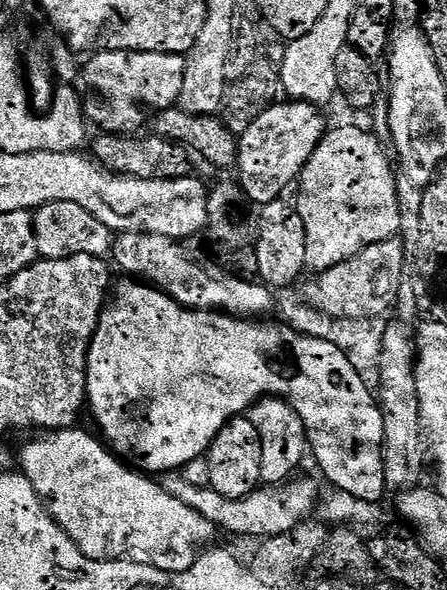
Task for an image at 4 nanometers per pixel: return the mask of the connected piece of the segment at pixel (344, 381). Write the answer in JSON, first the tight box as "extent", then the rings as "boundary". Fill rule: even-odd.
{"extent":[83,276,387,503],"boundary":[[[129,276],[122,277],[122,279],[121,287],[118,288],[113,303],[102,312],[101,319],[97,322],[97,331],[93,334],[93,343],[91,341],[88,343],[87,357],[83,362],[88,409],[93,409],[93,418],[101,425],[102,432],[100,431],[100,433],[103,435],[104,441],[122,459],[128,460],[134,467],[140,468],[153,476],[180,471],[182,469],[180,466],[191,465],[200,454],[202,457],[208,451],[210,444],[213,443],[213,437],[232,418],[244,415],[250,406],[260,402],[262,398],[284,398],[285,401],[293,405],[298,416],[303,420],[312,457],[313,454],[317,457],[322,472],[333,481],[331,482],[332,485],[338,490],[357,496],[360,500],[380,503],[384,499],[383,496],[387,494],[387,487],[384,480],[383,447],[385,442],[381,407],[378,405],[378,399],[375,397],[374,391],[363,384],[358,372],[355,372],[355,368],[351,366],[348,356],[339,347],[328,343],[327,340],[300,334],[280,320],[265,322],[269,320],[234,317],[232,314],[216,310],[189,309],[178,303],[171,295],[166,294],[163,289],[158,289],[156,286],[146,284],[141,280],[134,280]]]}

